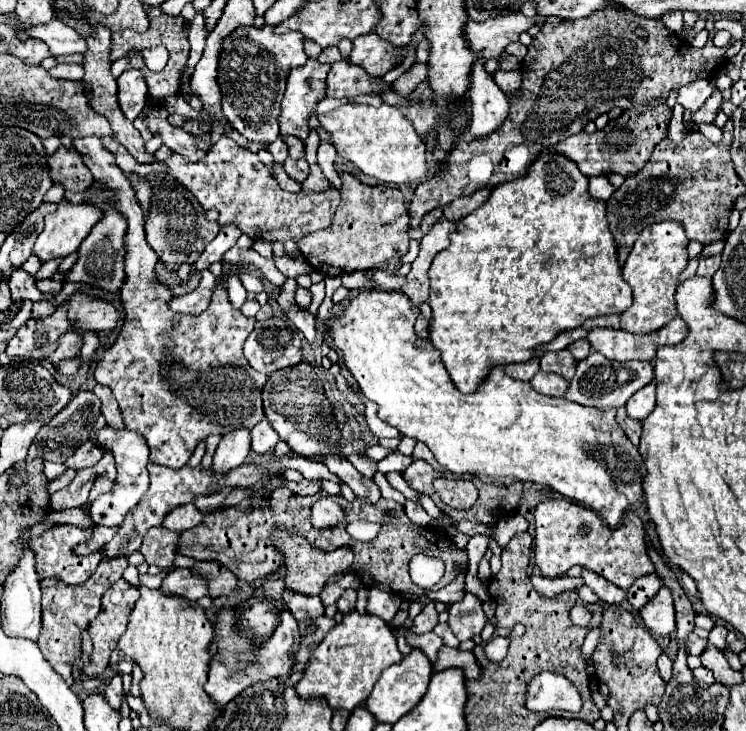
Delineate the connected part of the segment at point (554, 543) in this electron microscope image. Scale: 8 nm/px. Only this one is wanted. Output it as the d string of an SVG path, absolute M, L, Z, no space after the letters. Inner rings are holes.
M550 498L536 506L536 546L534 558L542 576L558 578L564 576L574 564L580 564L612 584L628 590L640 576L654 572L654 564L648 556L644 524L636 516L626 516L624 526L608 528L604 520L576 502L566 498Z

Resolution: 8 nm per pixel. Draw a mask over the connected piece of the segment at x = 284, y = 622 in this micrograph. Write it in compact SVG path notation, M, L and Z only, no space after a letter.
M232 608L220 610L220 614L214 622L214 628L218 634L218 654L214 656L214 660L210 664L208 682L204 684L204 690L212 698L212 702L216 702L216 708L220 714L222 714L224 706L238 696L240 690L244 690L256 682L266 682L270 678L282 678L282 676L292 674L292 666L296 664L296 652L300 650L300 630L298 630L296 618L288 610L280 612L278 628L266 642L258 644L256 648L248 640L248 634L236 628Z

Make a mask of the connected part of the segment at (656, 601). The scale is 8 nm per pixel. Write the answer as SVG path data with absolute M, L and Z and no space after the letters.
M662 586L660 592L640 610L640 616L648 630L660 636L670 636L676 632L676 618L674 618L674 598L672 592Z

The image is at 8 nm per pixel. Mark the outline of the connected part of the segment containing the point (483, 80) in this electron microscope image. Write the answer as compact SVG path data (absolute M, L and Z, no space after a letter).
M480 56L472 68L470 106L472 136L488 136L502 126L508 116L508 98L494 82L494 76L484 70L486 60Z

